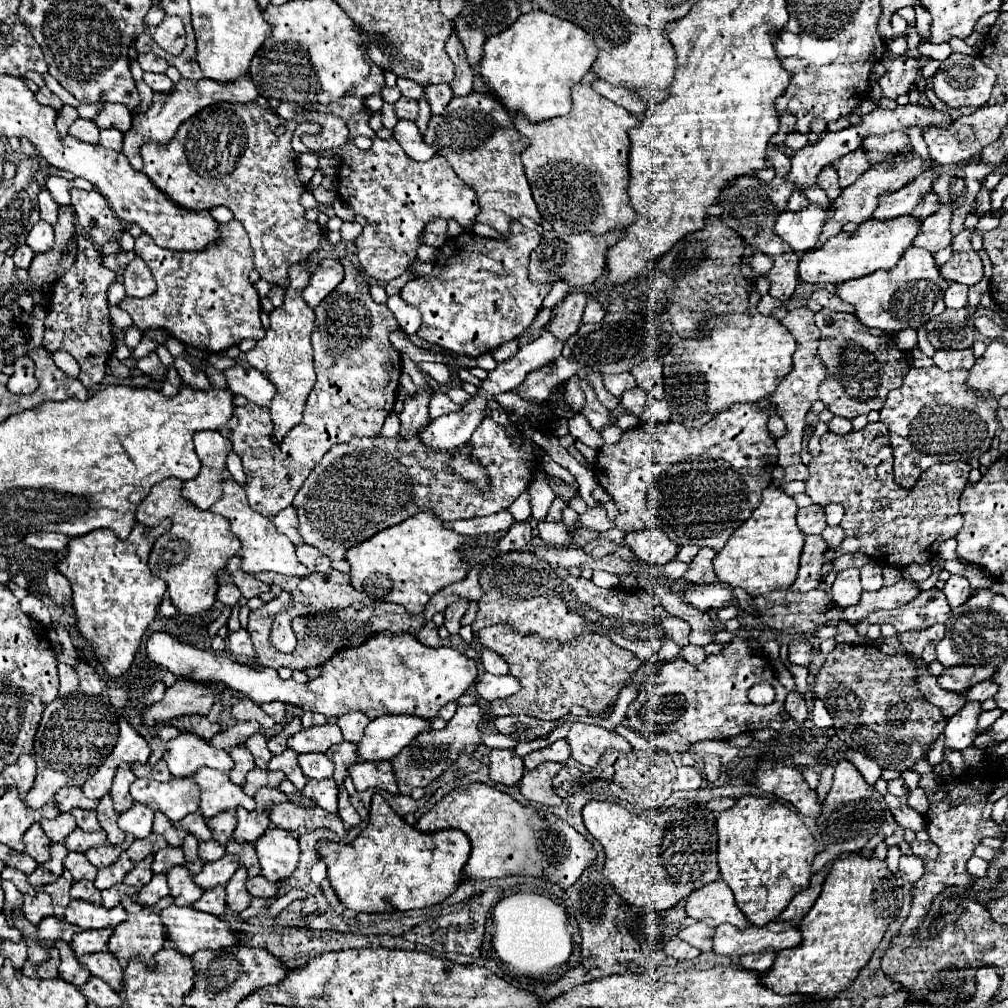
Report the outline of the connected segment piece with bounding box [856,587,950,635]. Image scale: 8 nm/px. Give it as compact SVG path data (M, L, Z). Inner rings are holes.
M928 589L918 593L910 603L892 609L892 611L876 611L866 621L862 621L856 631L860 635L866 635L868 625L872 623L890 623L898 631L922 631L936 623L946 623L950 617L950 605L946 603L944 591Z

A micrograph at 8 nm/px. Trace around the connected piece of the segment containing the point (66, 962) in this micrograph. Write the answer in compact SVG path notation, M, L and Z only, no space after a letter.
M58 941L54 947L56 947L58 953L60 953L58 977L64 979L66 983L72 983L72 985L76 985L76 987L82 987L82 985L88 981L90 973L88 973L88 971L80 965L80 961L74 957L74 953L70 951L70 945L68 945L68 943Z

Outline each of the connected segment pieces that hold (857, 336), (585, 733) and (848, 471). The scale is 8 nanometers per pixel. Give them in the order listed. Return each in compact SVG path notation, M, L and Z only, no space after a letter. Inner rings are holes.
M822 309L816 313L816 325L822 333L820 337L820 357L828 369L826 381L820 385L820 401L844 419L854 419L870 411L880 411L886 395L902 385L902 379L910 371L910 355L900 351L892 335L874 335L864 327L854 315L834 313Z
M574 721L568 733L568 743L570 743L570 751L572 757L588 767L596 767L600 757L604 755L604 751L608 749L616 749L616 751L624 751L630 753L632 745L620 737L616 731L598 727L598 725L590 725L590 723L582 723L582 721Z
M880 421L868 423L864 429L850 431L846 435L826 433L822 437L822 453L812 459L808 469L810 469L810 477L806 481L806 495L810 495L812 501L822 507L830 505L830 503L844 505L842 529L846 531L846 539L838 547L828 547L828 551L824 555L826 563L840 557L842 553L858 553L858 551L878 563L882 561L880 565L892 565L892 567L900 567L900 569L910 563L930 563L932 559L936 559L940 543L950 537L956 537L962 527L958 499L968 483L968 473L972 467L962 461L936 463L924 471L924 475L918 479L914 491L902 491L894 483L892 447L890 447L890 439L888 439L888 429ZM854 531L858 531L860 537L854 537L852 535Z

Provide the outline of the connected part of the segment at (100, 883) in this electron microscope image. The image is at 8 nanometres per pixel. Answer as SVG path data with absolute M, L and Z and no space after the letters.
M122 853L118 863L114 863L114 867L104 867L102 871L98 871L98 875L94 879L96 889L104 891L104 889L114 887L116 883L122 883L132 867L134 867L134 863L130 863L130 859L126 859L126 853Z

